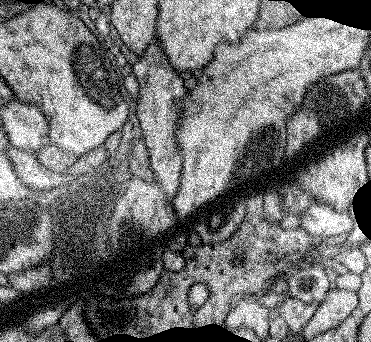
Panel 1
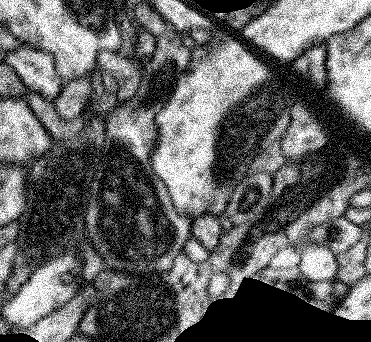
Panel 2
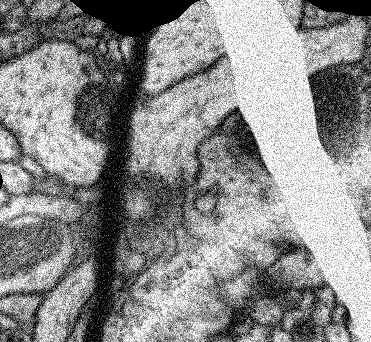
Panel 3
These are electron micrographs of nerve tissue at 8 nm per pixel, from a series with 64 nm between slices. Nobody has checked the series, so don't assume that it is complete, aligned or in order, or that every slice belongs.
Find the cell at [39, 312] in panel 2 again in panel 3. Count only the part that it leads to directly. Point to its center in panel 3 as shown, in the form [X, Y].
[64, 304]

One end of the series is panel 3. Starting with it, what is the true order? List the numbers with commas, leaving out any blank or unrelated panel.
3, 1, 2

